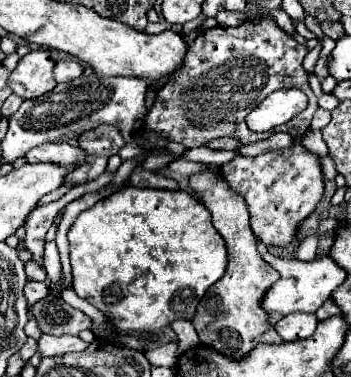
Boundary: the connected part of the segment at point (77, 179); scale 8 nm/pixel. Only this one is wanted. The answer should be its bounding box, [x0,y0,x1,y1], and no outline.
[65,124,125,186]

